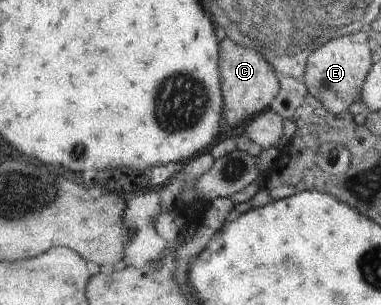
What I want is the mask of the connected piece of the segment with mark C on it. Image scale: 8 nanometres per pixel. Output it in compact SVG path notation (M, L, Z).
M223 38L219 42L217 67L220 94L224 102L221 106L224 111L221 116L221 122L228 129L243 126L250 118L269 108L272 99L279 91L278 76L265 61L265 58L258 51L238 46L229 38Z

